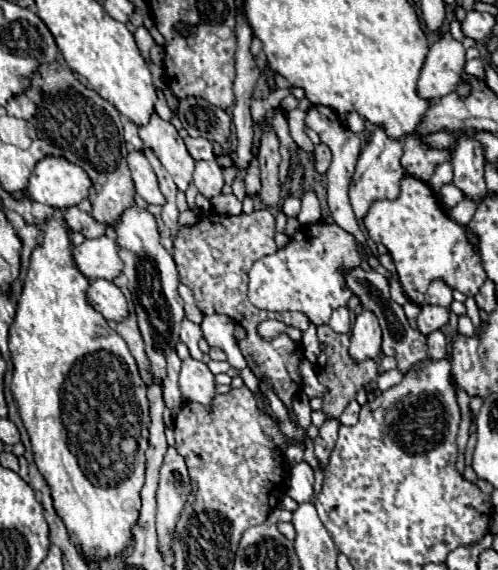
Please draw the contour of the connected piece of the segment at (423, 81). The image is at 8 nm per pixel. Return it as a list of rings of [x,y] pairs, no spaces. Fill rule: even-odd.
[[[450,30],[440,32],[436,42],[430,46],[430,52],[428,52],[426,62],[422,66],[422,72],[420,72],[420,80],[418,80],[420,96],[428,98],[428,100],[440,100],[444,94],[450,94],[456,88],[456,84],[462,80],[464,62],[466,62],[464,54],[466,54],[466,50],[464,50],[462,42],[454,40]]]

